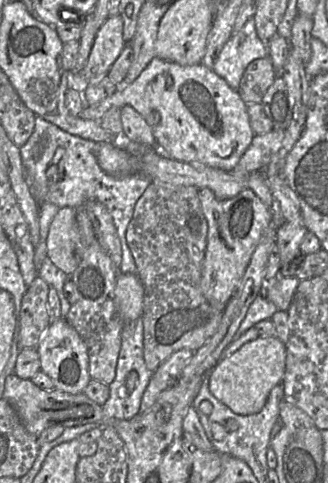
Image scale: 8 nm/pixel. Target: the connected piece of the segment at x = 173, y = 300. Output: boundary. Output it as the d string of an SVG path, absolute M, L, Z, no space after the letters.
M151 181L135 204L126 241L135 262L135 274L144 287L140 317L143 324L143 354L147 369L153 373L174 352L181 349L198 350L213 336L221 322L223 312L214 309L201 291L207 234L208 224L200 208L196 187L161 186Z

